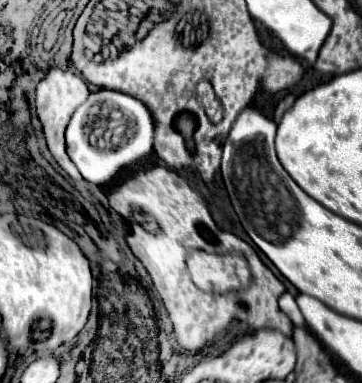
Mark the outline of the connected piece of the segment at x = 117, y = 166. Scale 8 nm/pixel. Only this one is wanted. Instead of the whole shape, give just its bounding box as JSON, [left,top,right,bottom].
[67,89,153,185]

